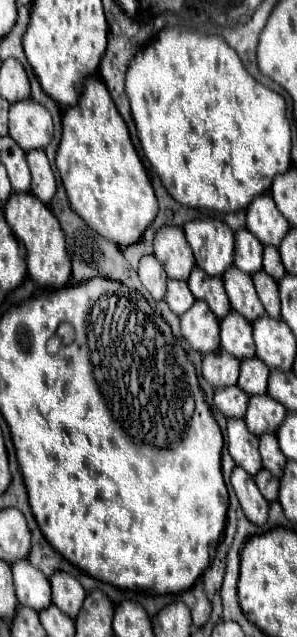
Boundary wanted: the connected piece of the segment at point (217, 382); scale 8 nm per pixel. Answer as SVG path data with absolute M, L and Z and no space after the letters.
M223 348L205 354L203 358L203 378L213 386L213 388L225 388L225 386L235 386L239 378L239 366L241 362L223 352Z

